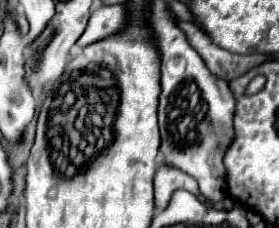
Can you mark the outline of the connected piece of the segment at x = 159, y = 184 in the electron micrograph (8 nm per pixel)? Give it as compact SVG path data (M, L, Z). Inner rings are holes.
M160 165L160 169L154 175L154 205L156 205L156 209L166 209L172 199L172 193L176 189L186 189L186 191L194 193L202 203L206 203L206 199L202 199L202 195L198 193L198 183L190 175L184 175L182 171L172 169L168 165Z

